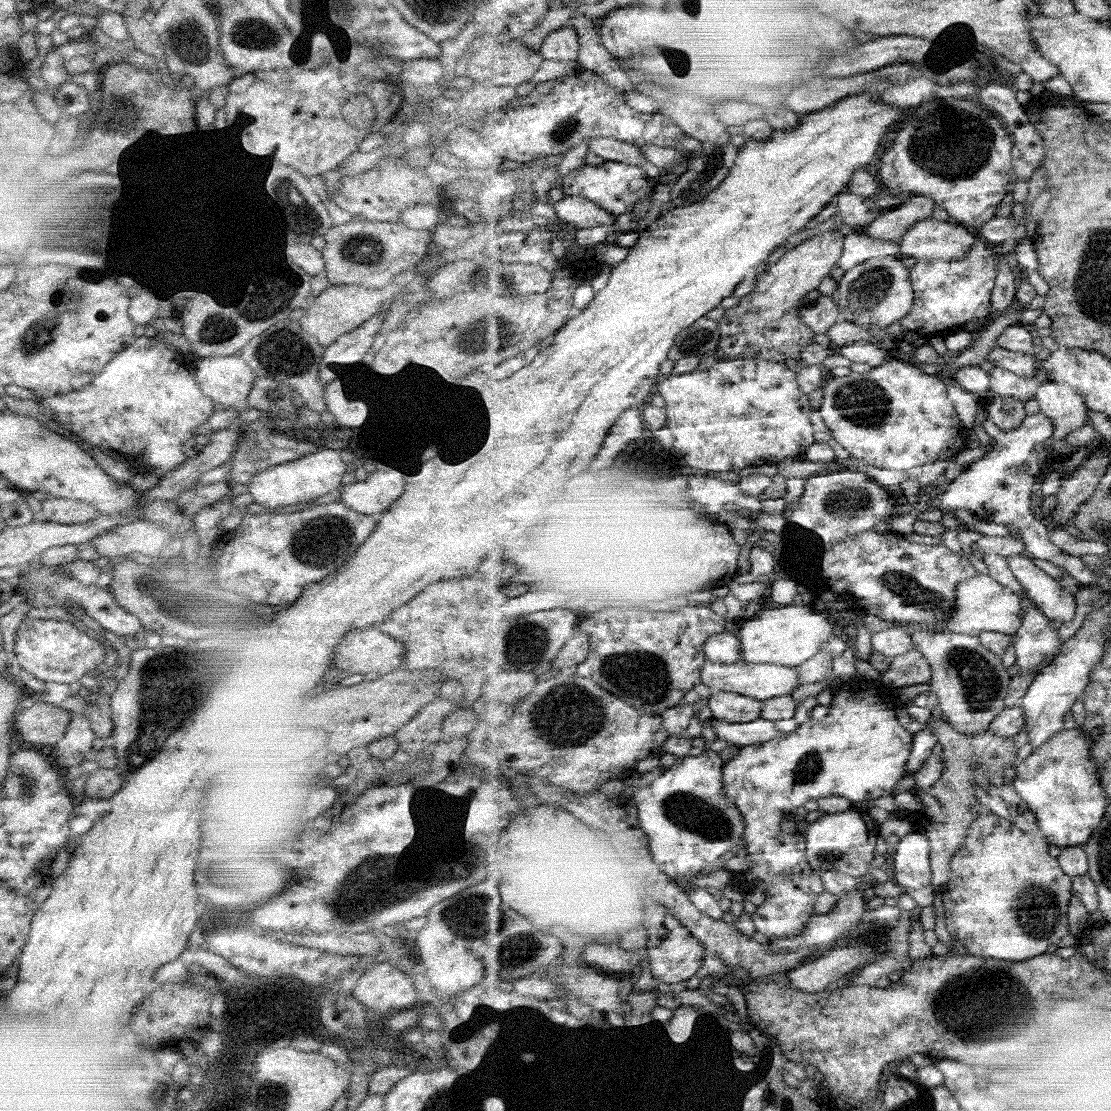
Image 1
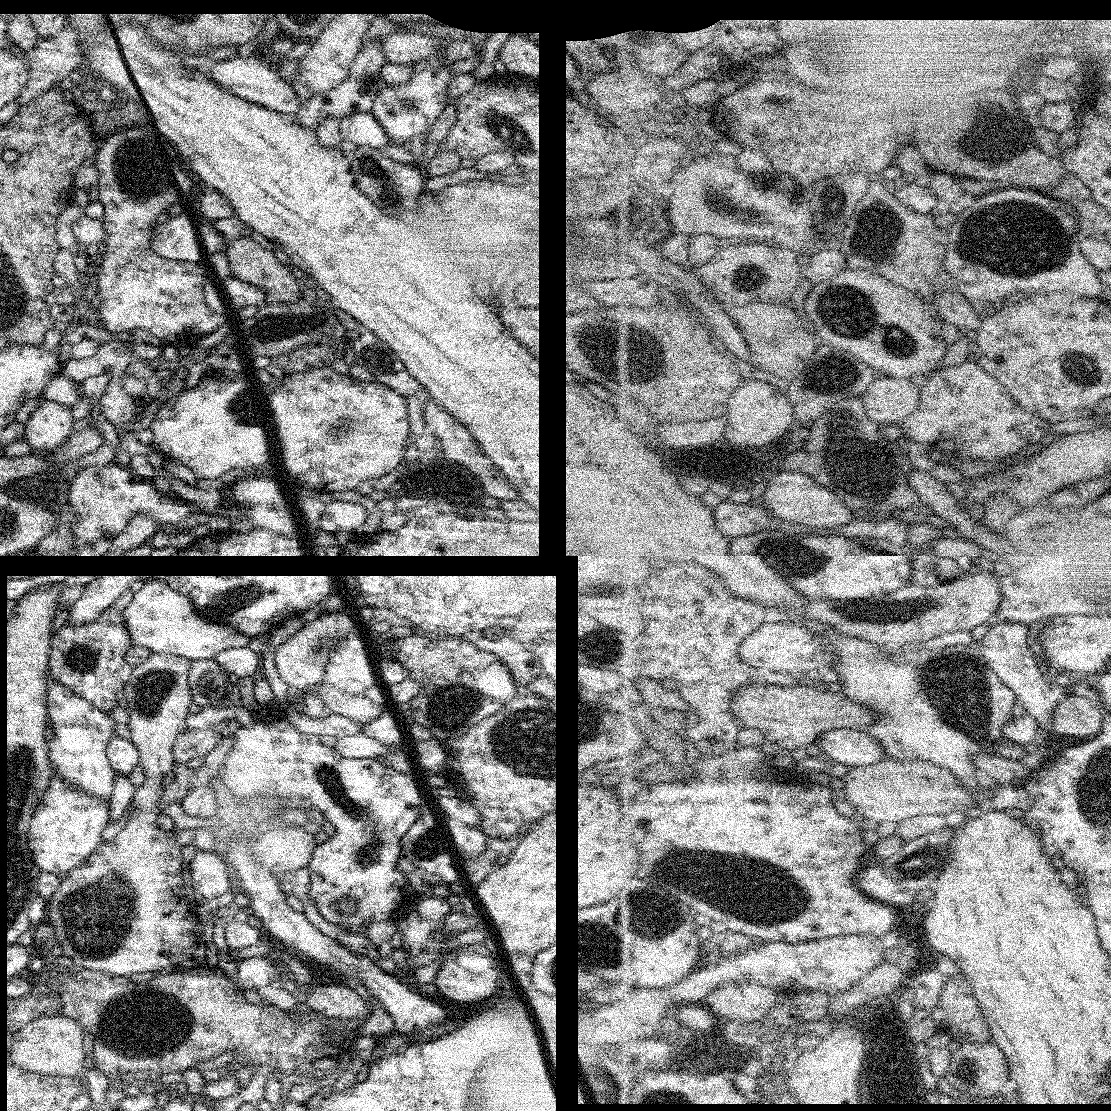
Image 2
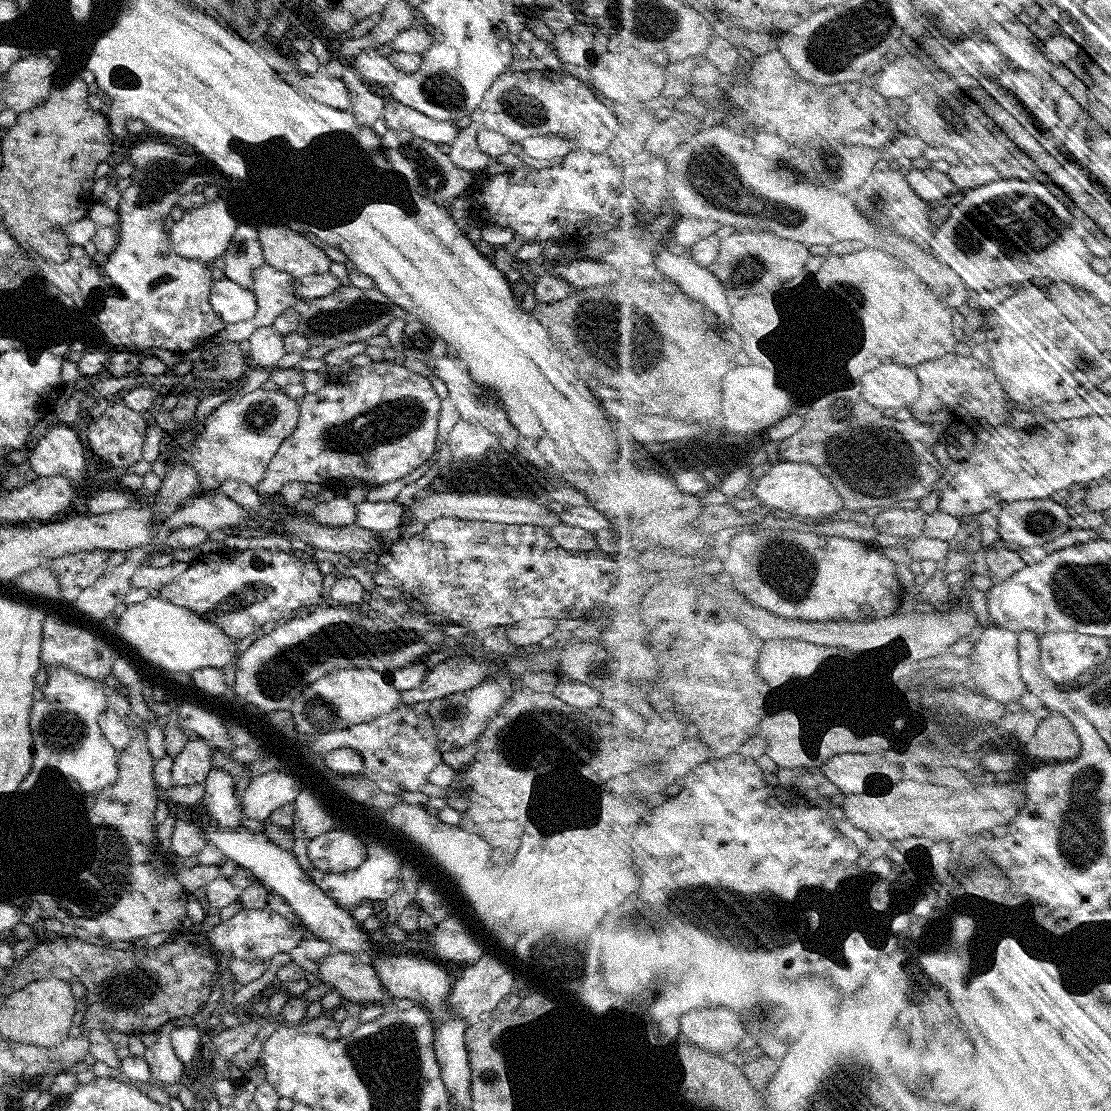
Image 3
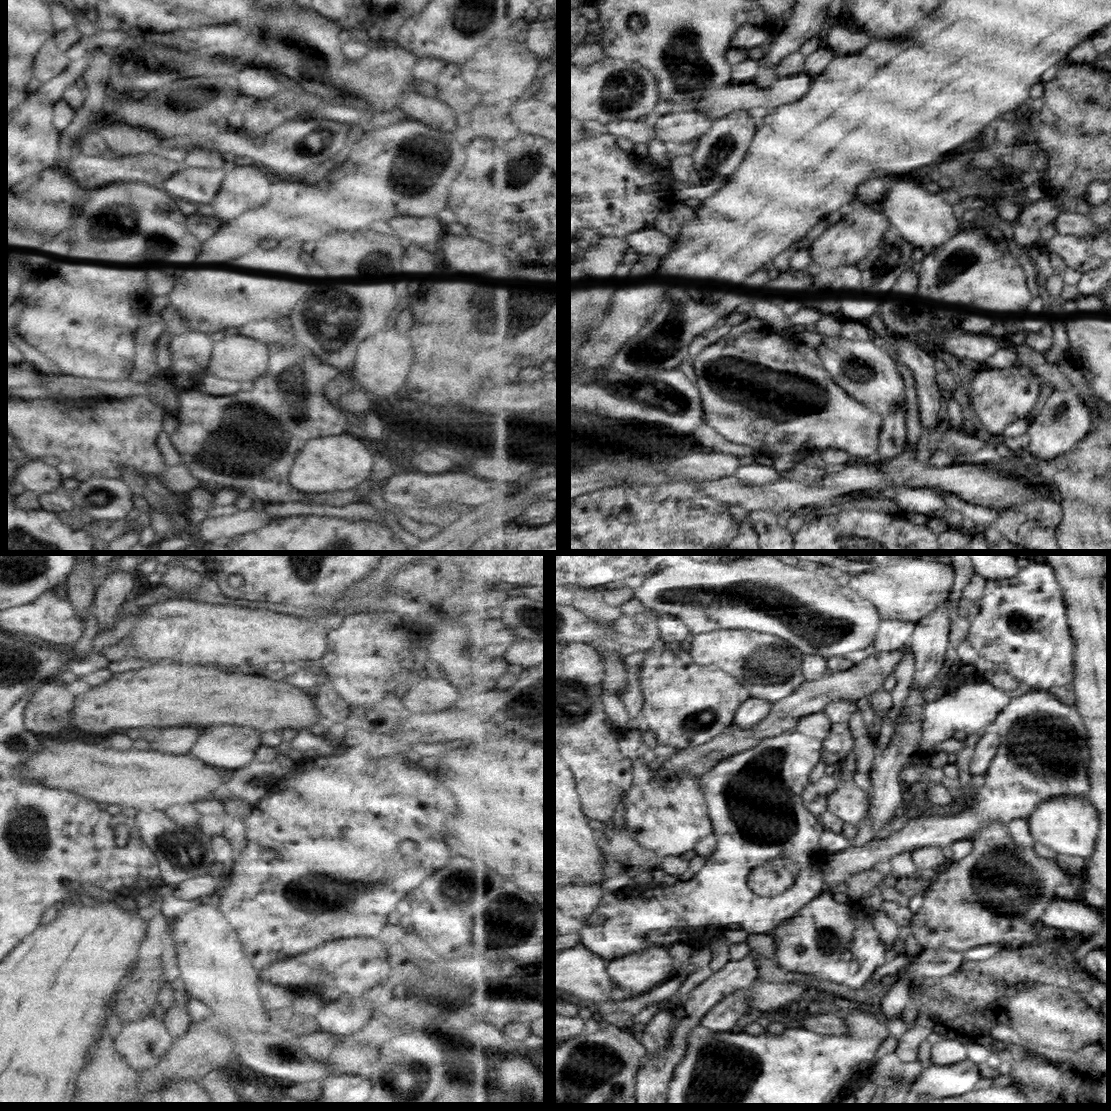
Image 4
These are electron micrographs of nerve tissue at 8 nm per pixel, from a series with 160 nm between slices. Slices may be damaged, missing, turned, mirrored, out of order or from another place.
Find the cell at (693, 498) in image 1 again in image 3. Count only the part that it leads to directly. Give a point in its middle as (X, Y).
(384, 518)

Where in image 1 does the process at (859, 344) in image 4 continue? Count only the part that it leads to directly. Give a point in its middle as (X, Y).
(895, 417)

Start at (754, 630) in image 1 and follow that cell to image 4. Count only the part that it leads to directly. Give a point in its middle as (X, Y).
(773, 668)

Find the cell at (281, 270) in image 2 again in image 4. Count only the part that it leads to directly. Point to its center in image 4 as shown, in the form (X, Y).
(847, 243)

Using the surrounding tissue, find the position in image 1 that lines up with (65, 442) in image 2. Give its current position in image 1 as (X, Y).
(1037, 433)

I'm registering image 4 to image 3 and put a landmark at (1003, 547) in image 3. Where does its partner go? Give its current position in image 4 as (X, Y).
(123, 522)

